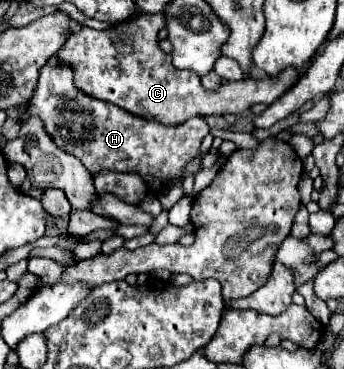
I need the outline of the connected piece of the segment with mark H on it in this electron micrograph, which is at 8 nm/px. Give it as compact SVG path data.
M53 60L41 68L29 112L39 116L53 140L65 152L77 156L91 174L101 170L137 172L147 180L151 190L161 190L169 178L177 176L181 168L199 154L201 140L209 134L209 126L201 116L189 118L179 126L163 126L127 114L119 106L89 98L75 90L73 70L69 66L57 66Z

